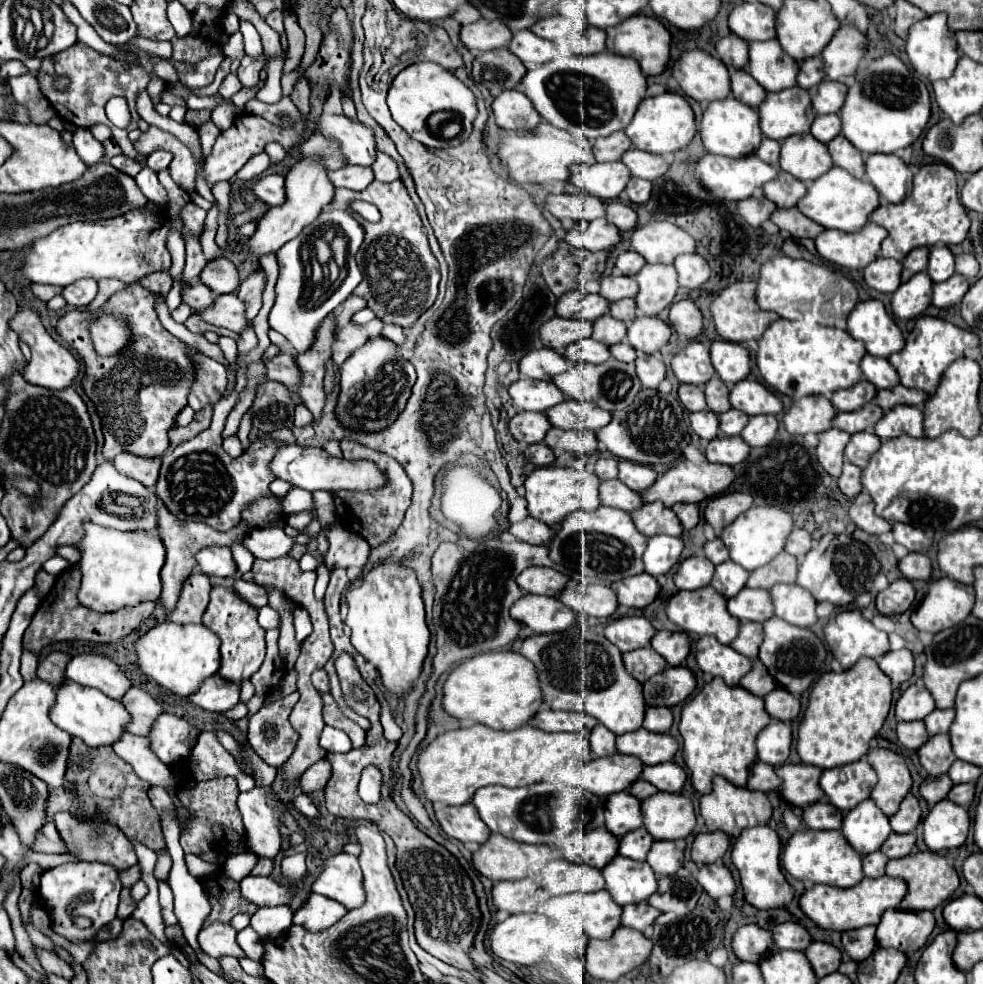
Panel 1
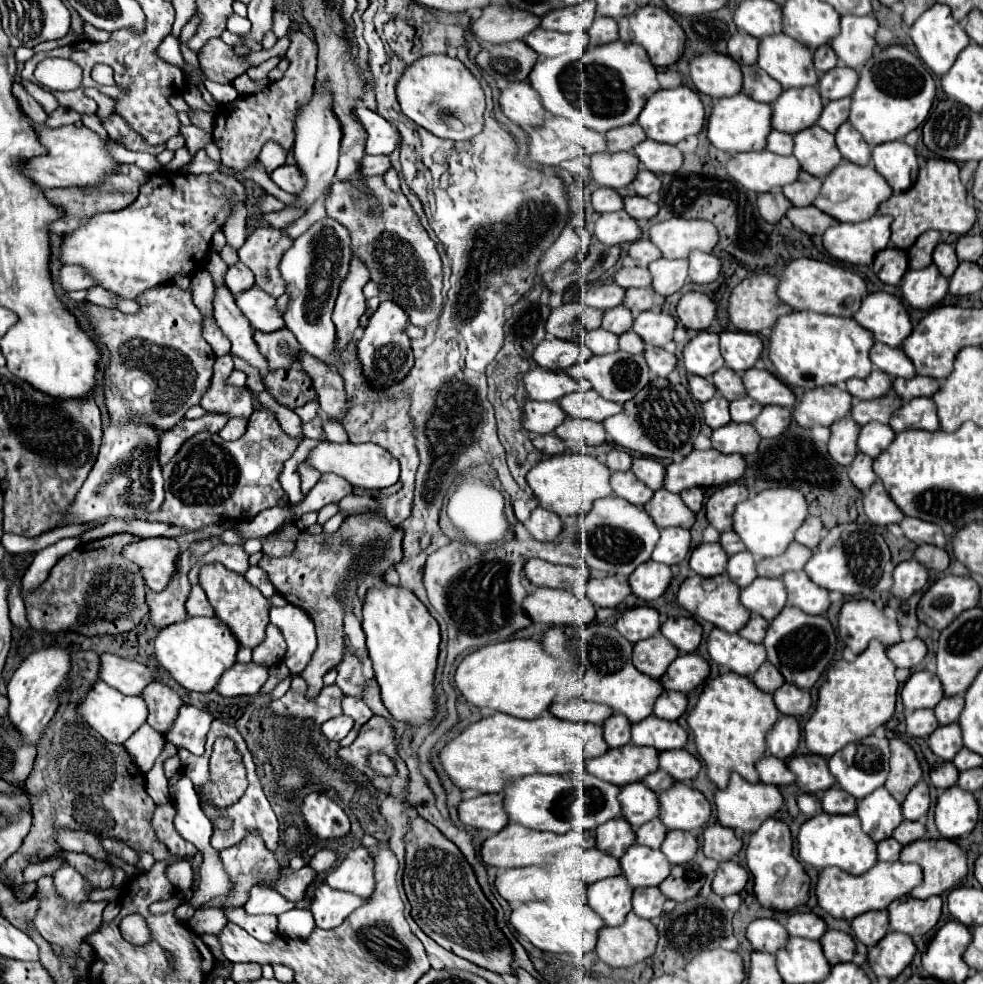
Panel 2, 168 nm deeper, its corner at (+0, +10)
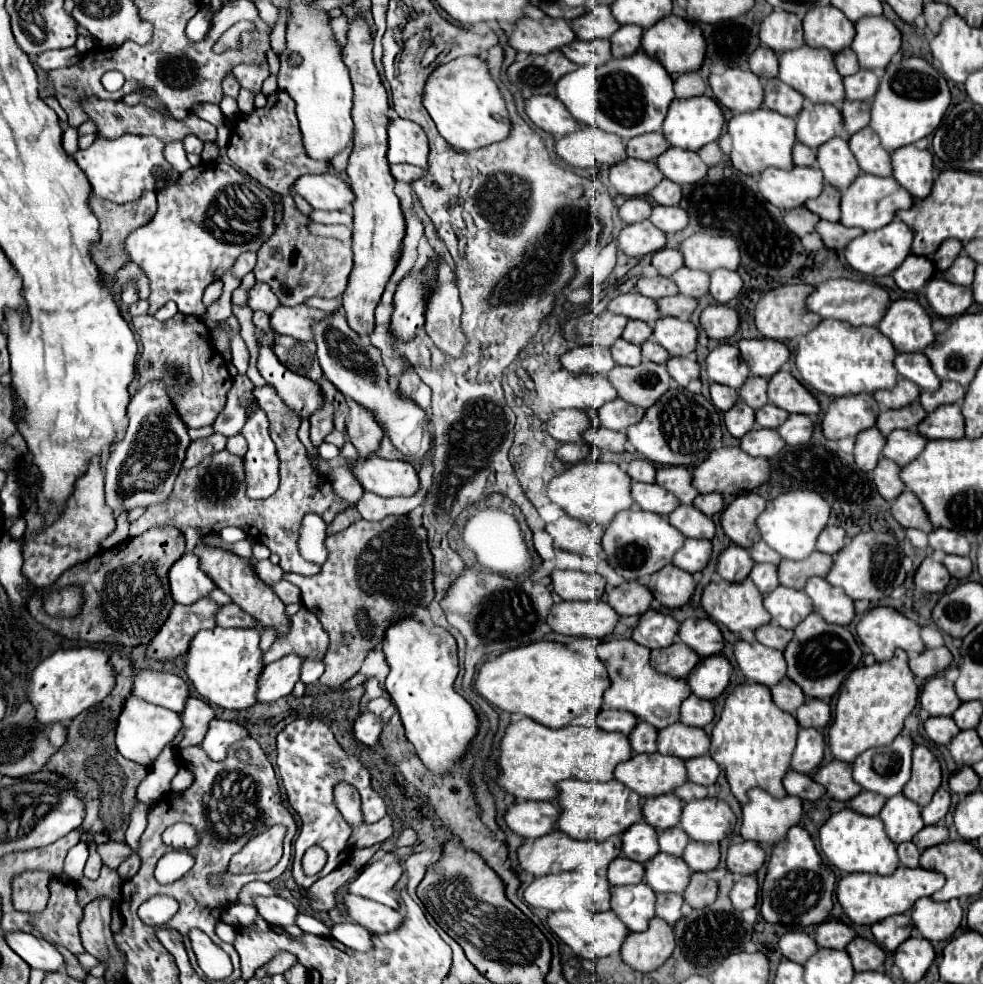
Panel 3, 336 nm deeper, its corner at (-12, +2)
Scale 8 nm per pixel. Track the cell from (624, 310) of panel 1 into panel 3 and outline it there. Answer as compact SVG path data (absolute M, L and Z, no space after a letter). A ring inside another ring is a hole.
M681 294L657 300L657 308L659 308L661 316L675 316L675 318L681 318L681 320L689 320L695 306L697 306L697 302L693 298L687 298L687 296L681 296Z

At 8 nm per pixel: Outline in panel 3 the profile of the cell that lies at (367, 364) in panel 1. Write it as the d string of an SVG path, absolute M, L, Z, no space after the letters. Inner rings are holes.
M427 264L421 270L409 272L397 286L393 298L393 314L391 314L391 332L401 342L409 342L417 336L423 326L425 312L425 296L433 290L435 284L435 266Z

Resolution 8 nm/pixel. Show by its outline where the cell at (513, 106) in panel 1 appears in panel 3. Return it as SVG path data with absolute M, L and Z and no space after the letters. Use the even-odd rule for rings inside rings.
M531 96L525 100L527 118L551 136L565 136L577 128L575 118L553 96Z

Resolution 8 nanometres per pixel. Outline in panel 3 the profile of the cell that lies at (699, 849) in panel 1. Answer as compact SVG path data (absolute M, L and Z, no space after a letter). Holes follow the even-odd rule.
M731 842L727 848L727 868L733 874L755 874L765 860L765 852L757 842Z

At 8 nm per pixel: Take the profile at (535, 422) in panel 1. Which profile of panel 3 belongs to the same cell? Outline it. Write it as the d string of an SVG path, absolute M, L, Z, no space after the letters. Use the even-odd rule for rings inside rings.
M557 410L547 422L547 432L559 442L577 442L591 428L591 418L585 410Z

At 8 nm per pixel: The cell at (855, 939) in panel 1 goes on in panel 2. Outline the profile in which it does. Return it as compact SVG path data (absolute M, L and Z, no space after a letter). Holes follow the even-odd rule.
M867 912L865 916L857 916L851 926L859 942L873 946L889 932L889 912Z

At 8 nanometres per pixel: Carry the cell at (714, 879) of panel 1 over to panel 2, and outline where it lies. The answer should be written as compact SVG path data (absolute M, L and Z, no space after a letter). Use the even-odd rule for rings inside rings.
M729 860L729 862L721 862L717 868L717 874L713 878L713 892L719 896L729 896L729 894L739 894L745 884L747 884L747 872L743 866L739 866L737 862Z

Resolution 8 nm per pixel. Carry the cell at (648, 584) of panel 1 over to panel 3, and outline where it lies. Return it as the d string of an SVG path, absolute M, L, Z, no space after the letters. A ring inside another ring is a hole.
M673 564L655 572L647 586L653 592L653 598L667 608L679 608L687 604L695 590L693 576L681 568L675 568Z

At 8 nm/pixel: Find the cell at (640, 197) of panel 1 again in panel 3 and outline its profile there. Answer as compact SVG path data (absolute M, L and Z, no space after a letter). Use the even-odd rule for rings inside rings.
M661 180L651 190L651 198L661 206L677 206L681 200L681 188L679 188L679 184L675 184L671 180Z

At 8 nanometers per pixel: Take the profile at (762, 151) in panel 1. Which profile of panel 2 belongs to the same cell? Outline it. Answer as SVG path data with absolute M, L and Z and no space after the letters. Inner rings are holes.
M773 130L767 138L767 150L775 154L791 154L793 152L793 136Z

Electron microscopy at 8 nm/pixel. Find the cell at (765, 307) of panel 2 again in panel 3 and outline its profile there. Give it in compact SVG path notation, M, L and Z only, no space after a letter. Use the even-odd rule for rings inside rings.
M789 284L789 286L779 286L769 290L755 306L755 326L761 332L761 336L785 342L809 332L821 320L821 316L815 316L805 308L805 298L809 292L811 286L803 286L803 284Z

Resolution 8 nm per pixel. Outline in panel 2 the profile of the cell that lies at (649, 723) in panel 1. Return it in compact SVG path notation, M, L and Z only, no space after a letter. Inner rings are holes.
M667 690L661 694L661 698L657 698L655 702L655 714L659 718L665 718L665 720L677 720L685 714L687 710L687 696L683 692L673 692L673 690Z

